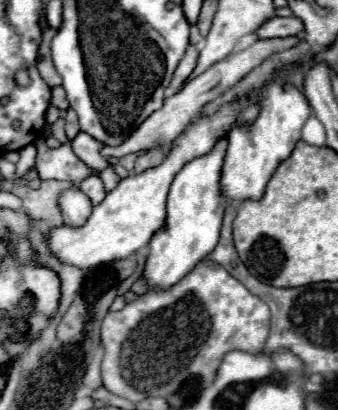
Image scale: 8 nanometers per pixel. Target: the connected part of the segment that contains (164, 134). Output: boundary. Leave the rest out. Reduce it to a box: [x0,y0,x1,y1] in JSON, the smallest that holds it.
[100,37,298,159]

